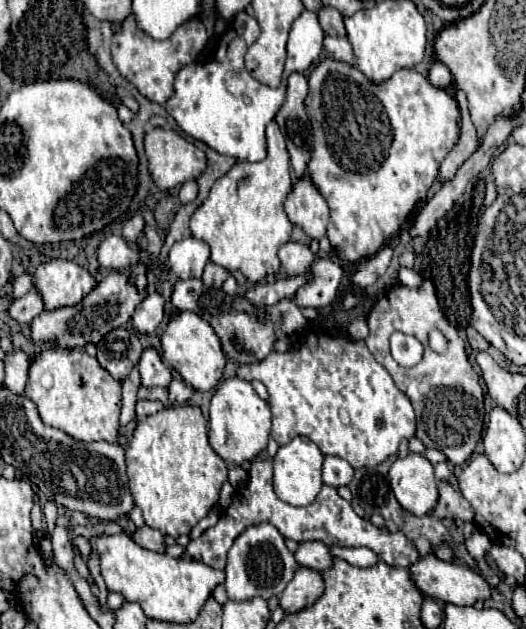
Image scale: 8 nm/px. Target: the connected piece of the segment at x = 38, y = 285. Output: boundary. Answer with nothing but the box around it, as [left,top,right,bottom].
[32,259,96,311]

